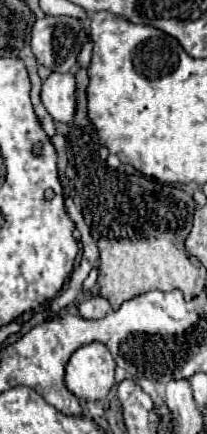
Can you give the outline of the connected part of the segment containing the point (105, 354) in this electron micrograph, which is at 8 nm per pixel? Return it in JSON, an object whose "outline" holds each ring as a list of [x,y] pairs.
{"outline":[[[101,342],[75,350],[65,366],[65,386],[83,400],[105,398],[115,384],[115,360]]]}

